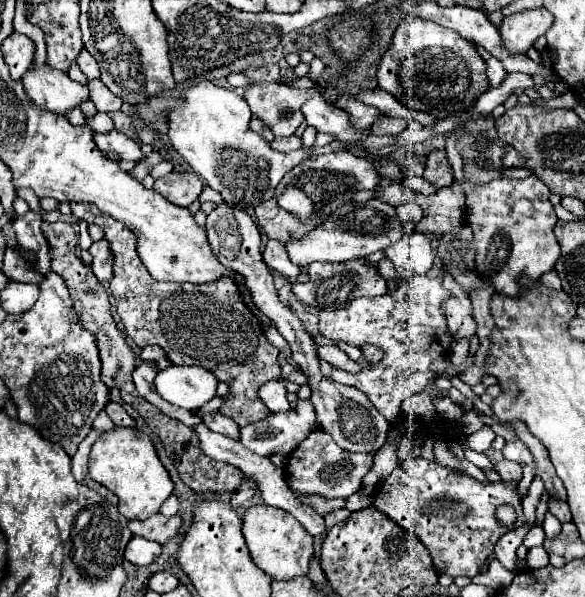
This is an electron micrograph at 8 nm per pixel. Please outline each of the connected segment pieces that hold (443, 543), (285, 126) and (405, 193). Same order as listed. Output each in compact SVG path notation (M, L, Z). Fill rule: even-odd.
M420 457L406 459L390 473L382 489L374 495L372 507L396 525L410 529L428 547L436 571L450 577L464 575L472 579L478 575L492 555L496 541L506 531L524 525L516 483L480 483L460 471L448 471ZM502 505L514 507L516 521L512 525L500 525L496 519L496 511Z
M254 83L246 91L246 101L252 113L268 123L276 137L292 135L304 121L300 111L302 103L314 93L322 93L324 87L316 85L312 89L296 89L284 83Z
M392 183L392 185L384 187L384 189L382 187L376 187L376 199L380 199L380 201L396 207L412 201L414 199L414 191L408 189L408 187L402 187L398 183Z

